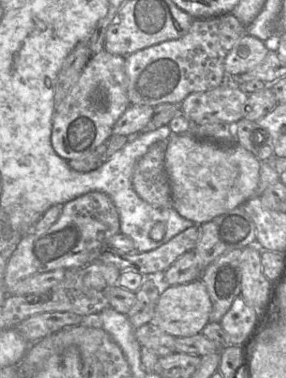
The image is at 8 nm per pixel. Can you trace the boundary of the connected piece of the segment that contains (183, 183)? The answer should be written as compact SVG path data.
M187 134L172 135L167 142L165 170L171 186L173 207L182 217L197 225L209 222L252 198L259 184L260 165L260 160L236 142L222 144Z

